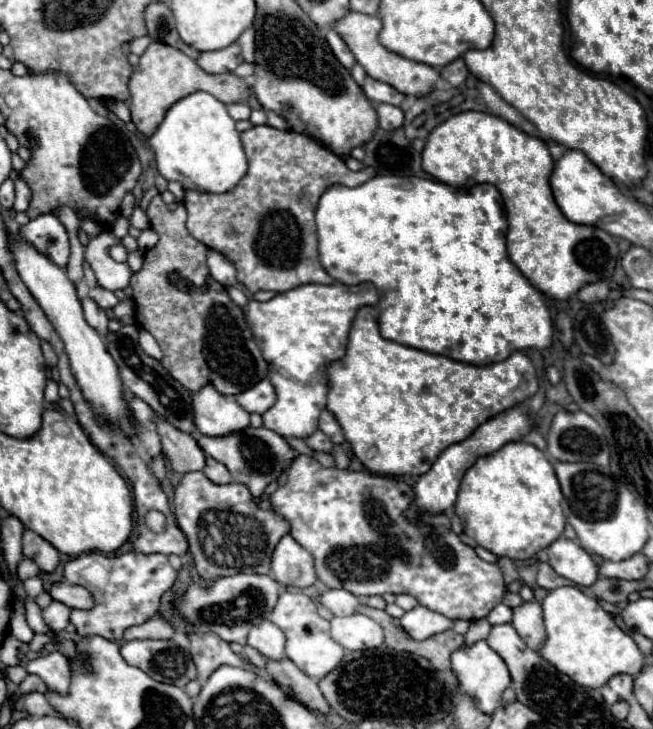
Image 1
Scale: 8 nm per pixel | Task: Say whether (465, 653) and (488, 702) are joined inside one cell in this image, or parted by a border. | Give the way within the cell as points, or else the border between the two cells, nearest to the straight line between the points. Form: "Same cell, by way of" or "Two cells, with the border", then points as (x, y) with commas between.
Same cell, by way of (473, 678)

